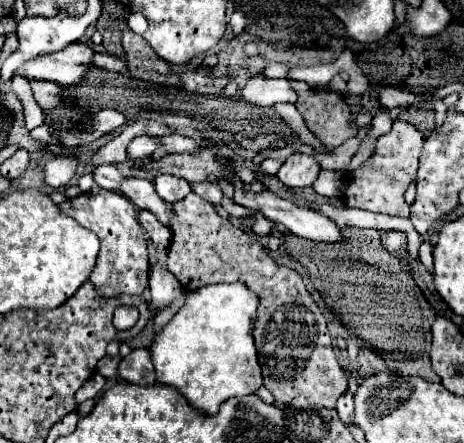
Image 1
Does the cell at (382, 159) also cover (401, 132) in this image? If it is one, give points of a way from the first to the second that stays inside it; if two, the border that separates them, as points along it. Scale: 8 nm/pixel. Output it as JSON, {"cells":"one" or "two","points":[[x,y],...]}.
{"cells":"one","points":[[400,159]]}

